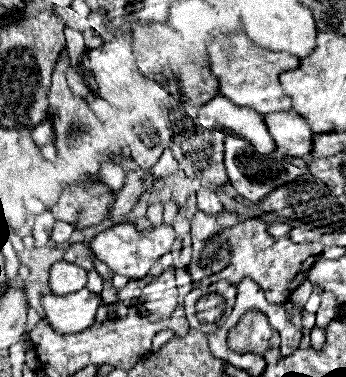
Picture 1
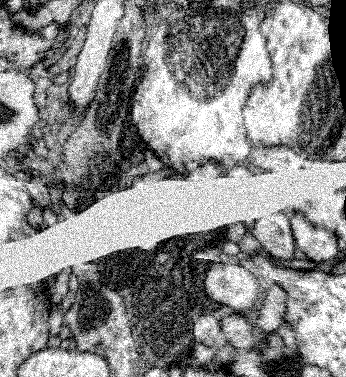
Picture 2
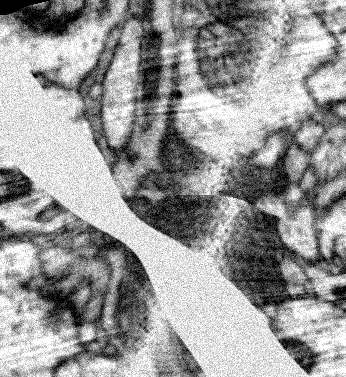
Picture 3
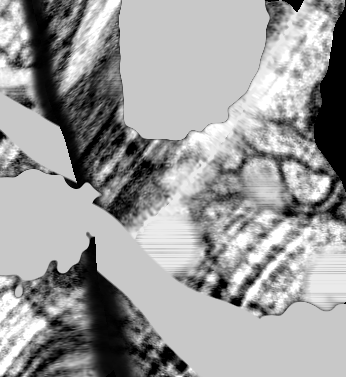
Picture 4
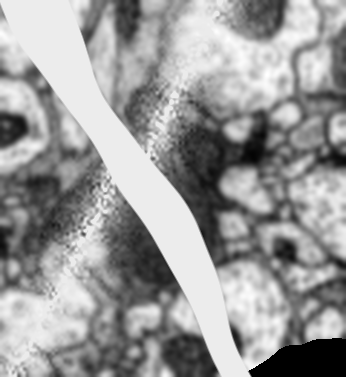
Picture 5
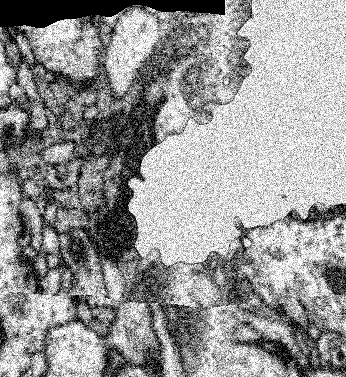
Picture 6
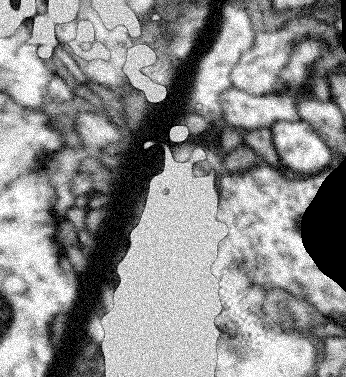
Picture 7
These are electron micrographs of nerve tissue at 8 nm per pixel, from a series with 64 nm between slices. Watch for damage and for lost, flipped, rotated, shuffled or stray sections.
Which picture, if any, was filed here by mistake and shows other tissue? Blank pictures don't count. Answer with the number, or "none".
1

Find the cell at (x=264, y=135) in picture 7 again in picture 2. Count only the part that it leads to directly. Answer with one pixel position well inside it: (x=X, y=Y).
(x=274, y=236)

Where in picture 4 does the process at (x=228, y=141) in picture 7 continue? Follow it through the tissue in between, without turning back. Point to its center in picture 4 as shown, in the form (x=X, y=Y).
(x=231, y=158)

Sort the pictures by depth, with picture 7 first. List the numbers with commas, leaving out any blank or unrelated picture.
7, 6, 4, 2, 3, 5

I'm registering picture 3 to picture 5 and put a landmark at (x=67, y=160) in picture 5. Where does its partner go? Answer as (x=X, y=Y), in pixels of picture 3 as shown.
(x=119, y=178)

